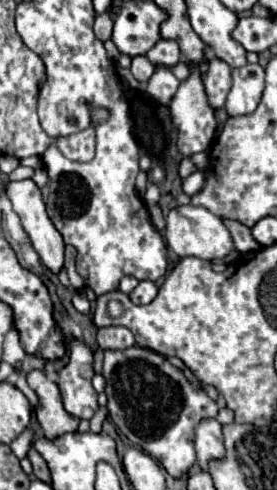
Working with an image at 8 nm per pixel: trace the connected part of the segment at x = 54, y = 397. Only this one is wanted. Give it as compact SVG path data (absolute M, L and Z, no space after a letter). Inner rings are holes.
M41 370L27 374L27 384L37 392L39 406L35 416L43 428L45 438L57 438L65 432L77 432L79 418L71 416L61 402L61 394L55 382L51 382Z

